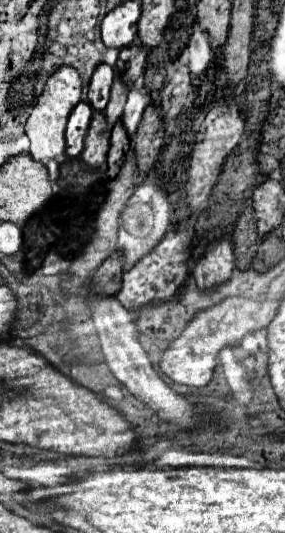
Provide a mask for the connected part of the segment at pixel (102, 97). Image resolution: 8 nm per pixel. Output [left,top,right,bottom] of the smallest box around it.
[89,65,113,111]

